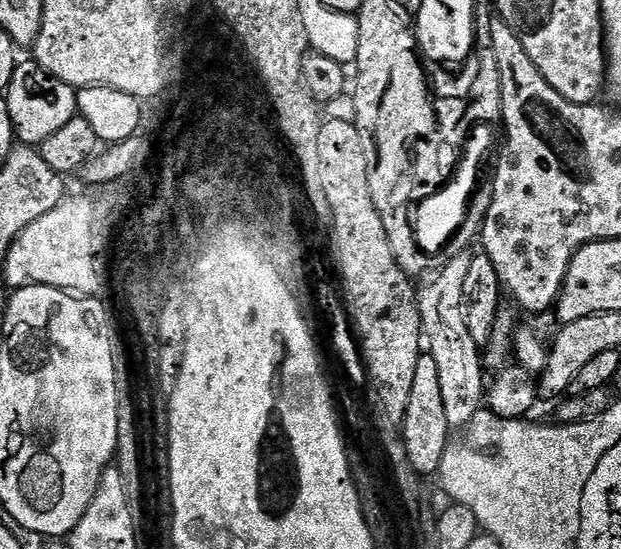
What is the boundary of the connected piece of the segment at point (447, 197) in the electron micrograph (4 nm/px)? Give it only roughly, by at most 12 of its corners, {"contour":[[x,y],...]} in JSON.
{"contour":[[475,125],[453,178],[410,210],[417,249],[438,253],[463,224],[493,144]]}

